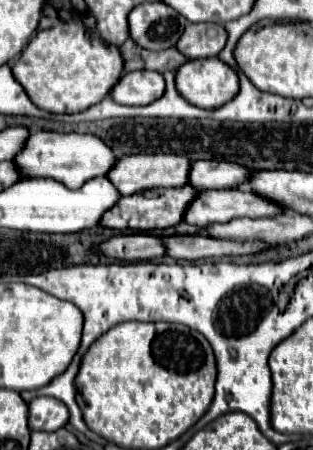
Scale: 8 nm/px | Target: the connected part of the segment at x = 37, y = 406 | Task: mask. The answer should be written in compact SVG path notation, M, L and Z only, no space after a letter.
M39 396L29 402L29 428L31 430L45 430L45 432L55 432L63 428L69 420L69 412L65 404L59 400L53 400L49 396Z

